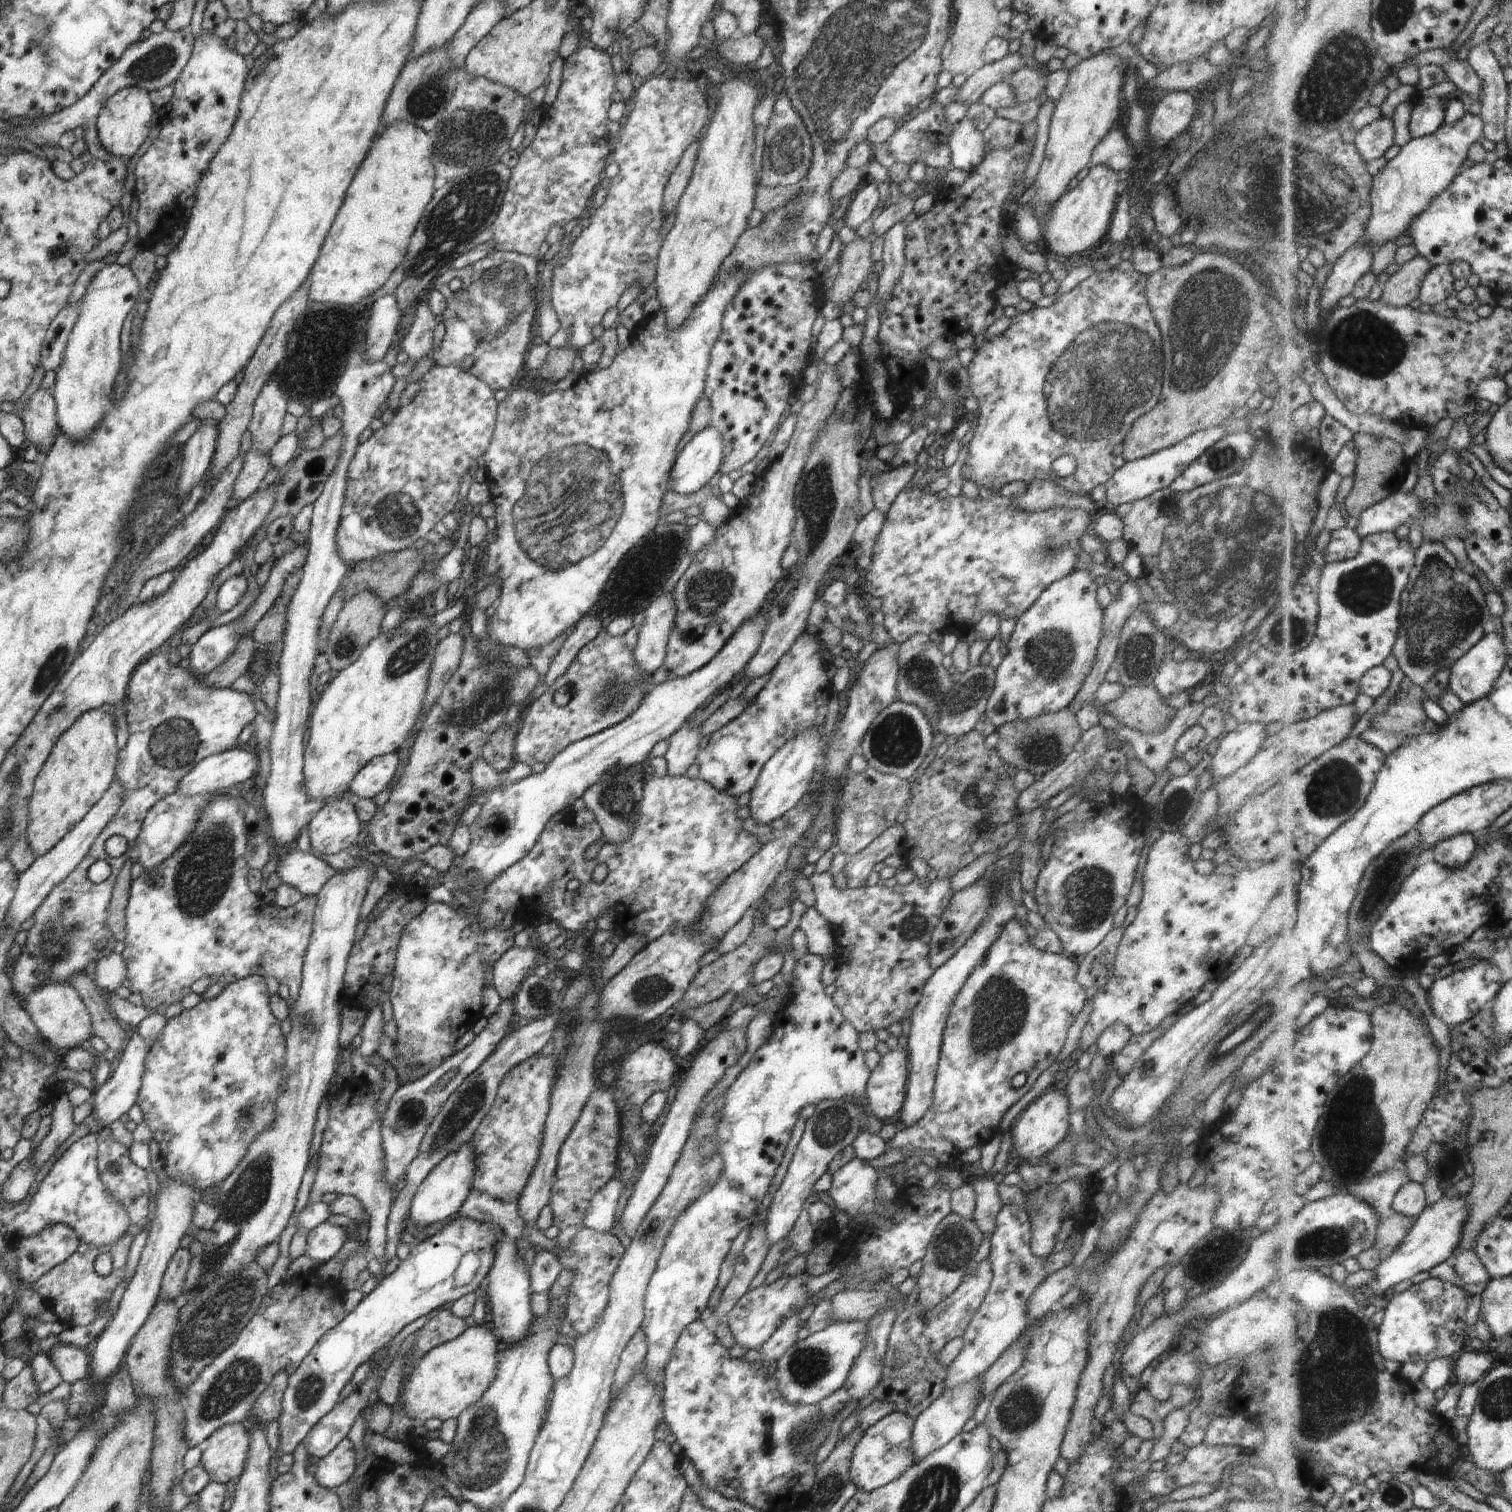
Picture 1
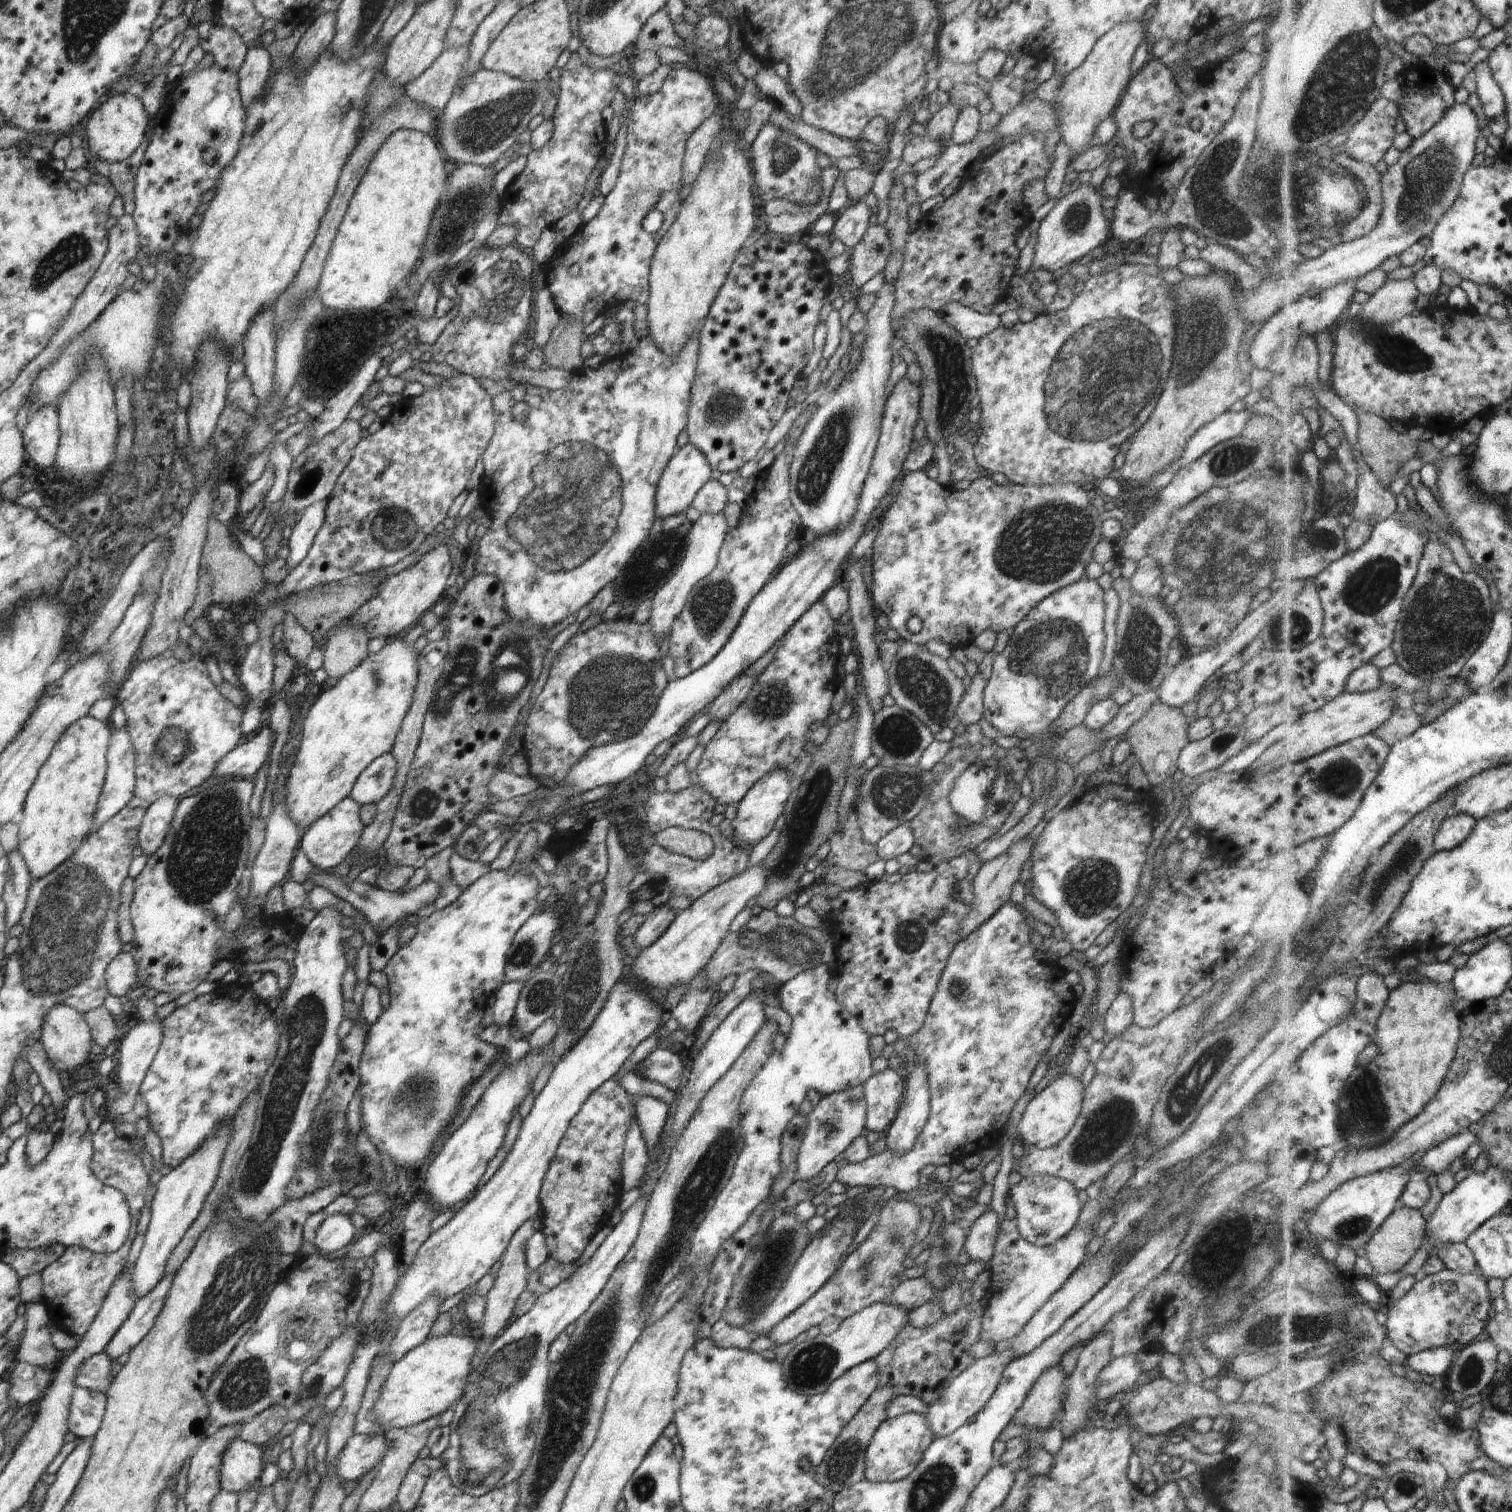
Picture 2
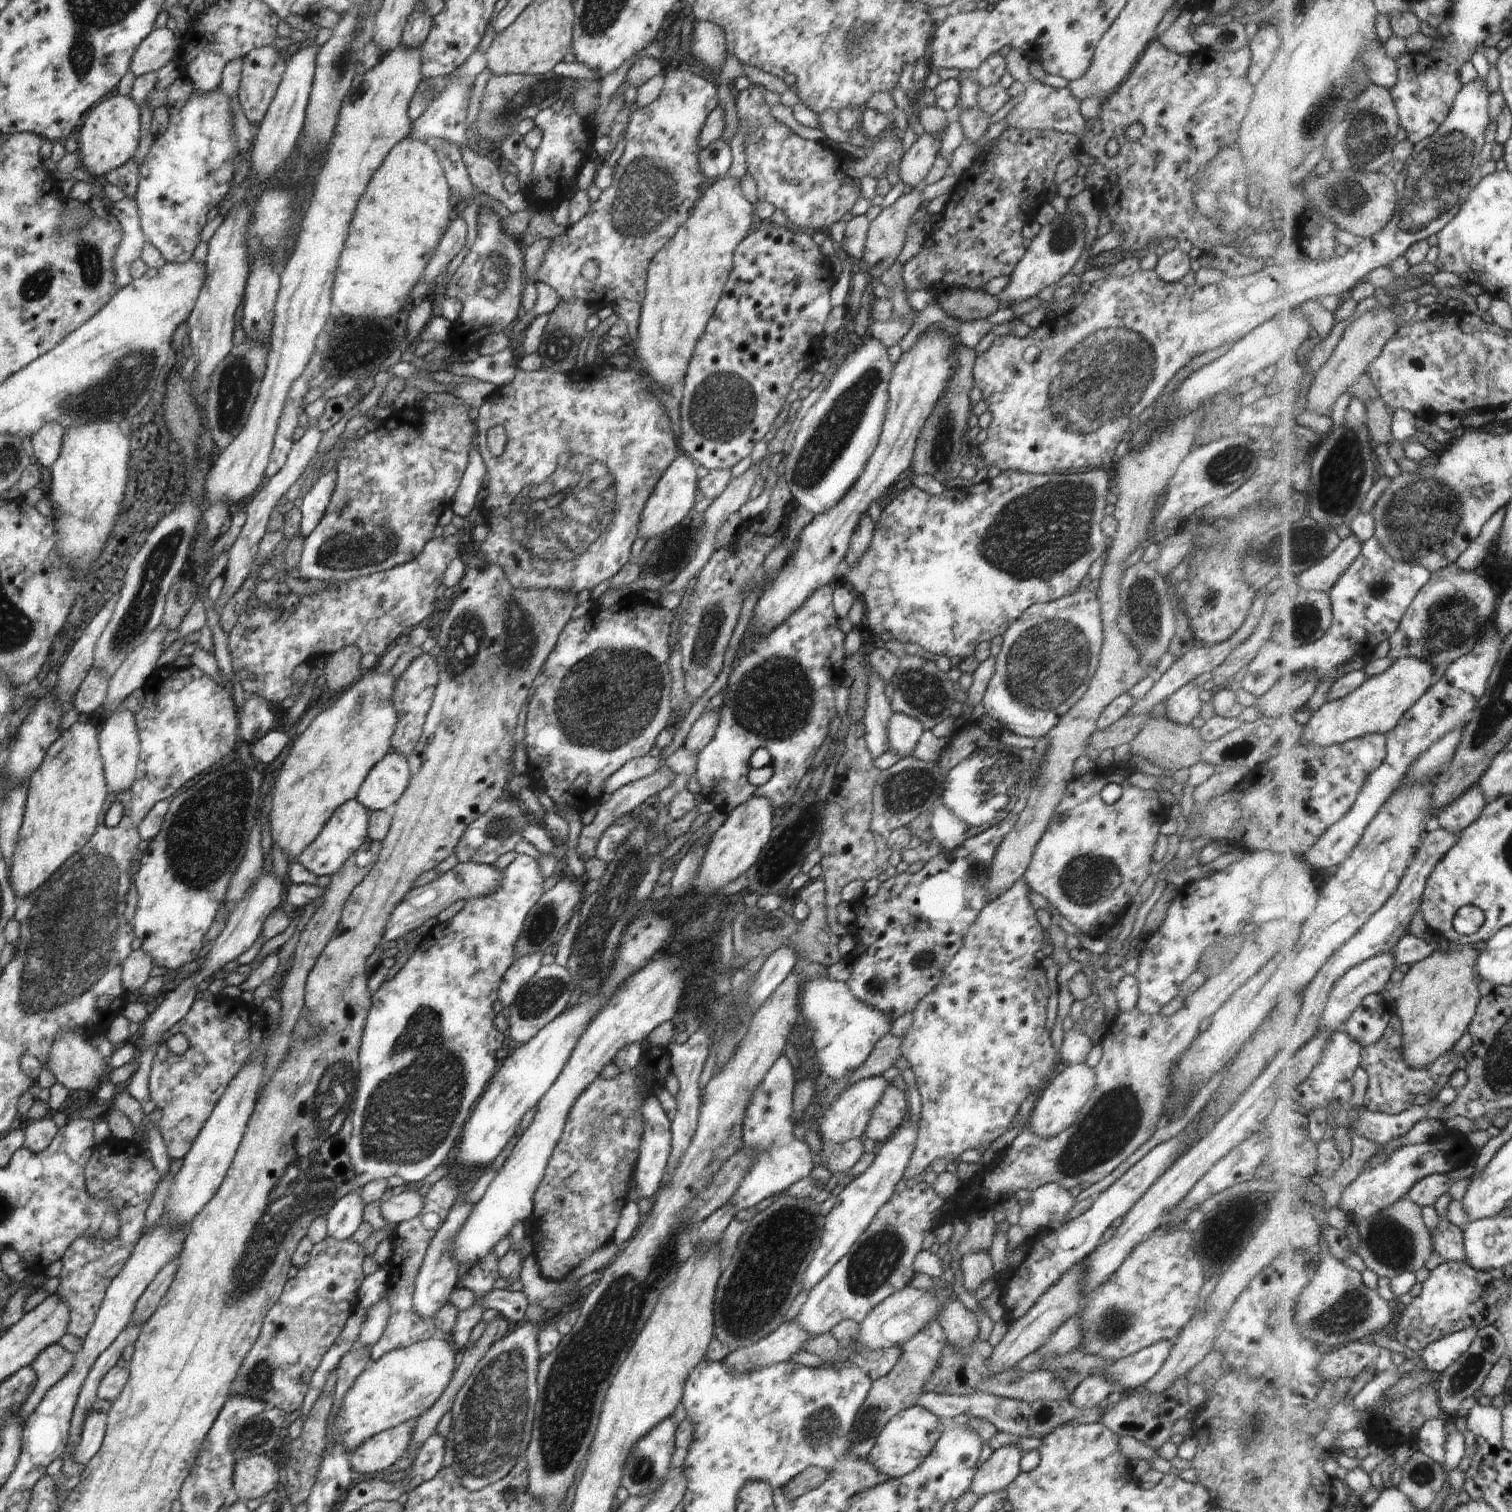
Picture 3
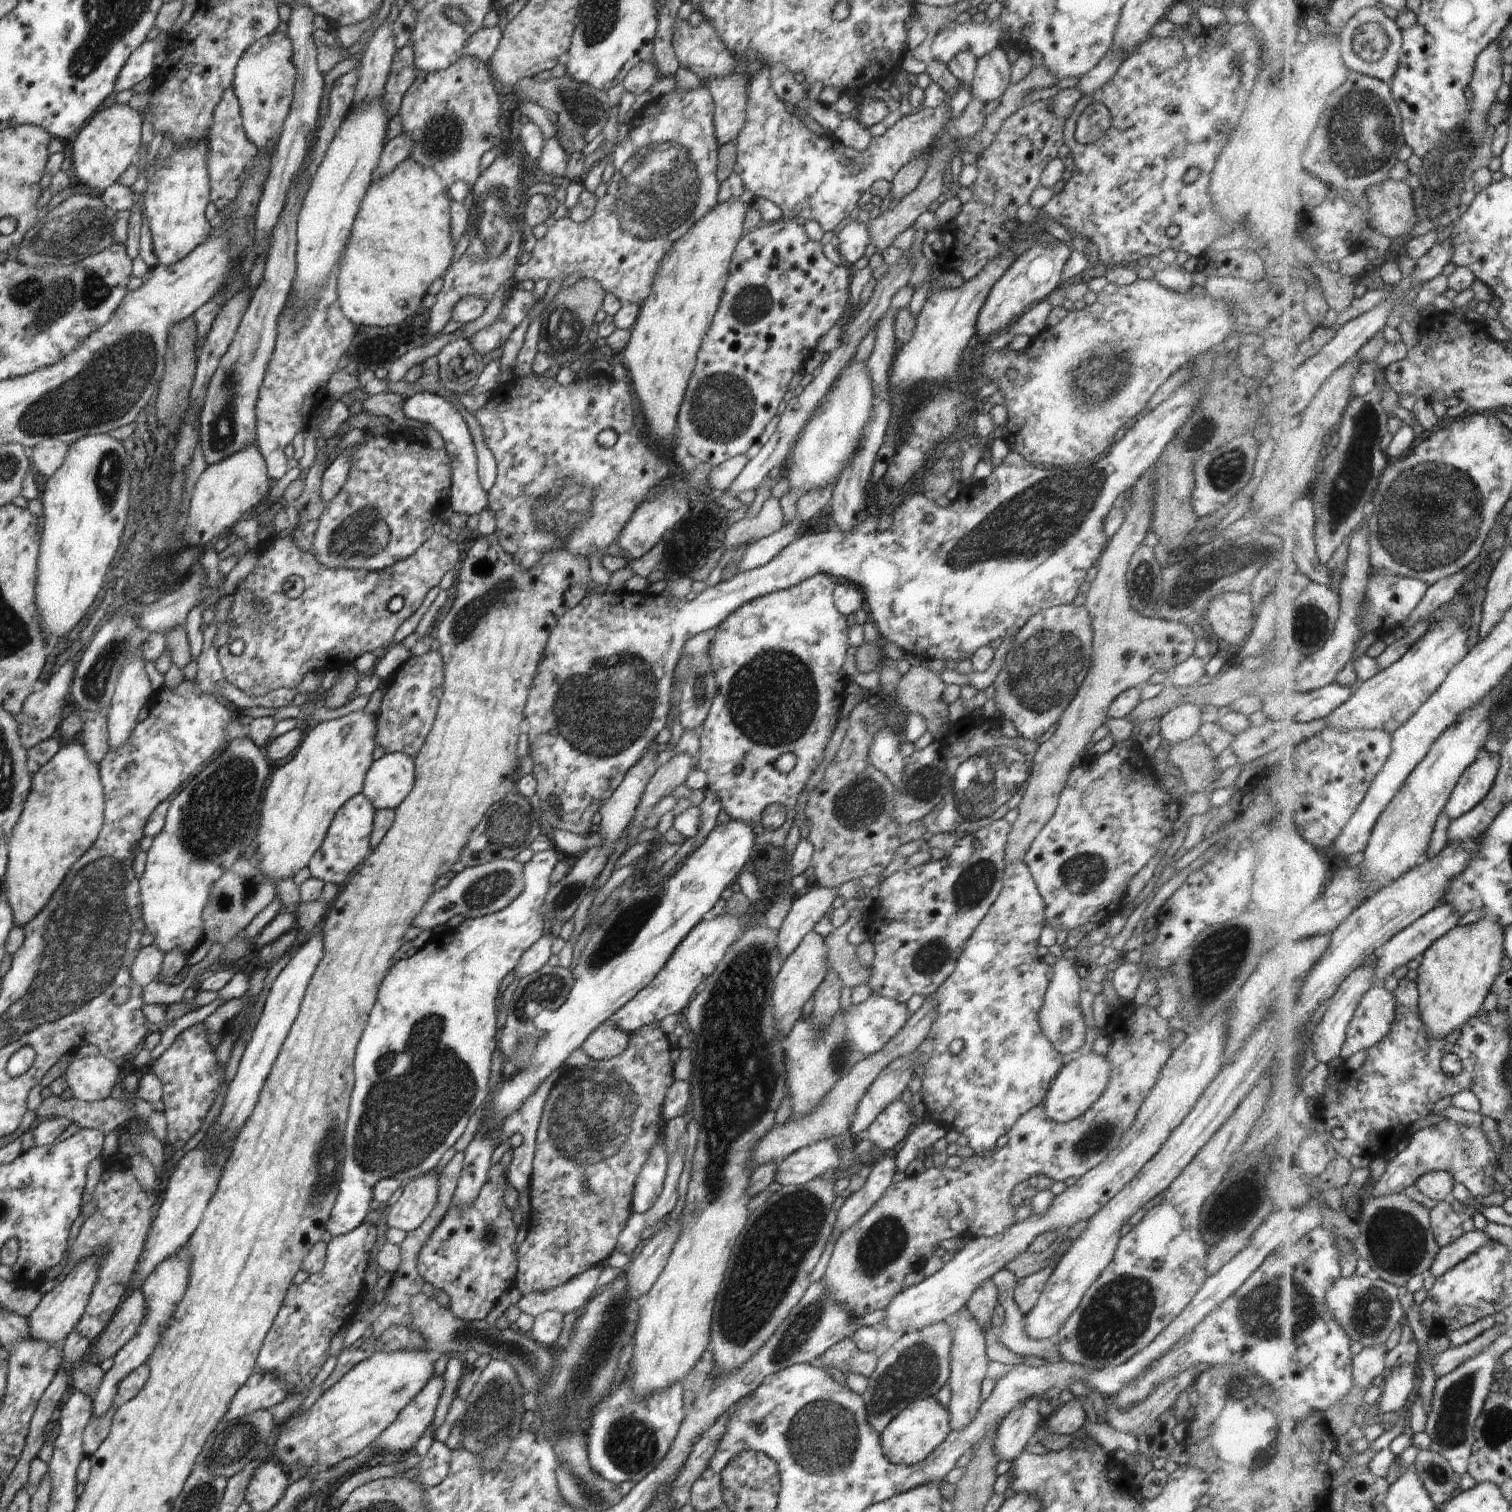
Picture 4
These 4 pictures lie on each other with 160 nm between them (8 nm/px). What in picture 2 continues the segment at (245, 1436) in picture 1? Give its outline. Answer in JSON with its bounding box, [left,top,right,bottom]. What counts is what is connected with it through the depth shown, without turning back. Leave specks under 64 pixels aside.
[220,1436,264,1496]

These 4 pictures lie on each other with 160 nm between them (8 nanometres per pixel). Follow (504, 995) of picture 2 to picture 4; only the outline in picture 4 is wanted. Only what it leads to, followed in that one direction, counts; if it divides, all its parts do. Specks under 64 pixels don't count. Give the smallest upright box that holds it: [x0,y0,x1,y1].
[515,931,559,979]

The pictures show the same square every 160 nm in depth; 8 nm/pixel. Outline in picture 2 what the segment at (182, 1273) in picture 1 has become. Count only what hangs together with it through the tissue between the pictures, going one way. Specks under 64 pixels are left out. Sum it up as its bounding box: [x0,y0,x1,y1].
[104,1274,176,1361]

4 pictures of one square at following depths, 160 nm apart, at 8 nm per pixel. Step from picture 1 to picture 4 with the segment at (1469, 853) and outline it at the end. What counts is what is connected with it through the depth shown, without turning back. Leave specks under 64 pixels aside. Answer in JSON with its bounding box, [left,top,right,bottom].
[1446,751,1501,821]

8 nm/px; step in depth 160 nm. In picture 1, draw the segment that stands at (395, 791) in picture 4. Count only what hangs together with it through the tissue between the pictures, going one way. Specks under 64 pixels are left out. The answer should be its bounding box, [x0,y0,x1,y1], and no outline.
[350,752,400,799]

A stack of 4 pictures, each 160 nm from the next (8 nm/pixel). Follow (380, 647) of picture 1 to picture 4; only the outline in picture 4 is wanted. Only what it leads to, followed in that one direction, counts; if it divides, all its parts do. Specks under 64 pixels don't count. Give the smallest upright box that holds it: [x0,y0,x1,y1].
[253,710,377,888]

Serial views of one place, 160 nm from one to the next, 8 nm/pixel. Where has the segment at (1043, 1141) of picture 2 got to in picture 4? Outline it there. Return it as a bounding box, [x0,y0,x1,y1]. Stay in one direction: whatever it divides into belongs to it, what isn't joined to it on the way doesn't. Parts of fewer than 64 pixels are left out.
[1042,1050,1110,1123]

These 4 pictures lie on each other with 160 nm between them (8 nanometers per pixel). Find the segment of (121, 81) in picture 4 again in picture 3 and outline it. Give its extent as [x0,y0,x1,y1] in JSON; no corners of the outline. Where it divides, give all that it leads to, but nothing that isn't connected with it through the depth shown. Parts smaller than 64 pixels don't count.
[129,28,179,77]

